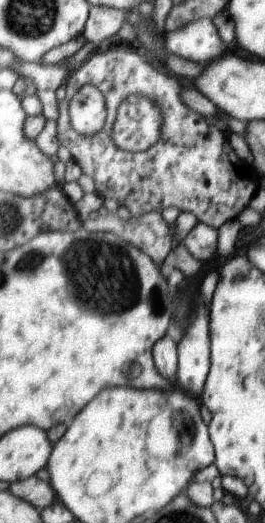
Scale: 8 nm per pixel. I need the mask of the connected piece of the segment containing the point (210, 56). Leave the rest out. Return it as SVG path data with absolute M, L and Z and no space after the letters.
M203 18L165 34L165 49L185 61L204 65L224 55L227 45L218 36L211 19Z

